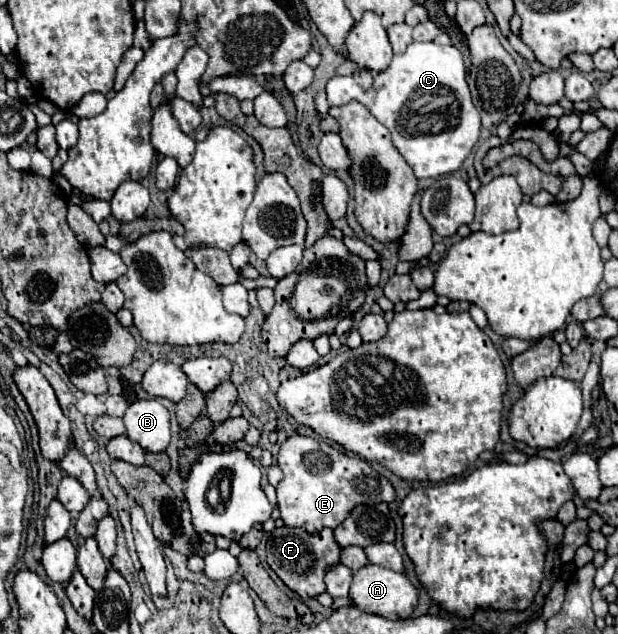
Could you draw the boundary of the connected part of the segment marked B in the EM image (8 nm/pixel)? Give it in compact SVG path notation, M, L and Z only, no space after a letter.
M155 398L129 404L123 424L127 438L137 442L145 452L163 452L169 444L169 410Z

